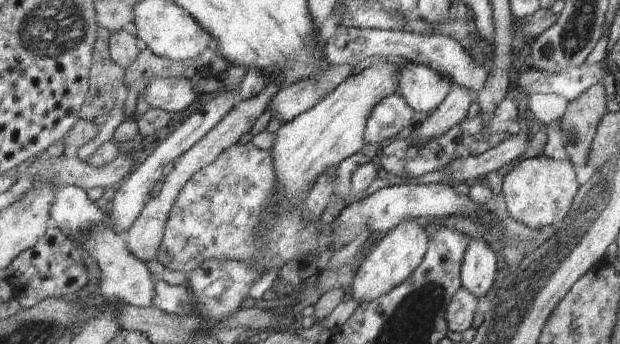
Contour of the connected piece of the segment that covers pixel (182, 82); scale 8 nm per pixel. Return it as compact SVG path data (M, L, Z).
M186 77L153 79L144 88L143 97L151 107L171 114L180 113L188 109L192 103L202 101L194 91L194 85Z

